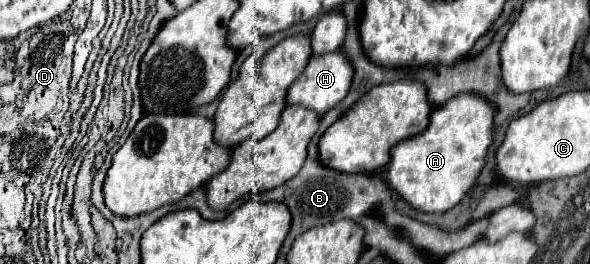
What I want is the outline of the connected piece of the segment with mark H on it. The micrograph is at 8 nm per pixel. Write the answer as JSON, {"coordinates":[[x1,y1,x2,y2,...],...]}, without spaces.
{"coordinates":[[341,50,335,54,311,56,303,74,289,86,287,104,299,104,299,106,305,106,317,114,325,114,327,110,331,110,333,106,337,106,345,98,345,94,351,86,351,80,353,80,353,66]]}

